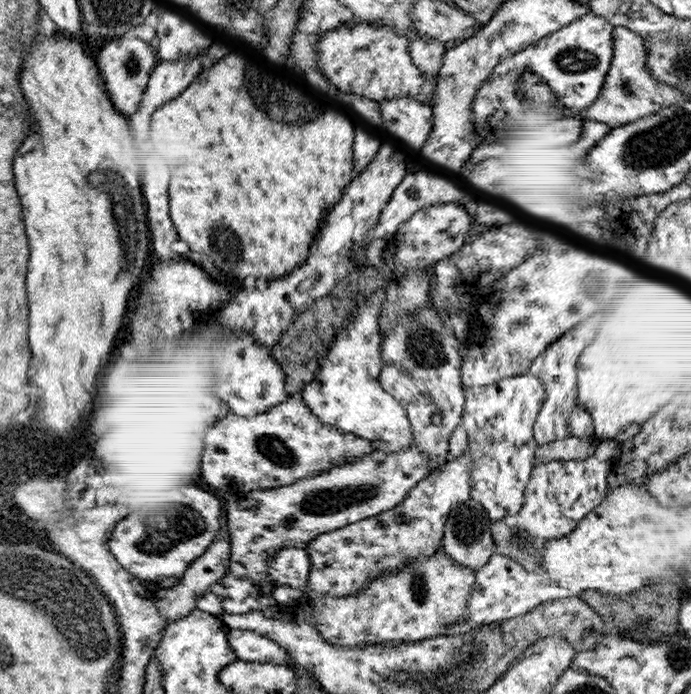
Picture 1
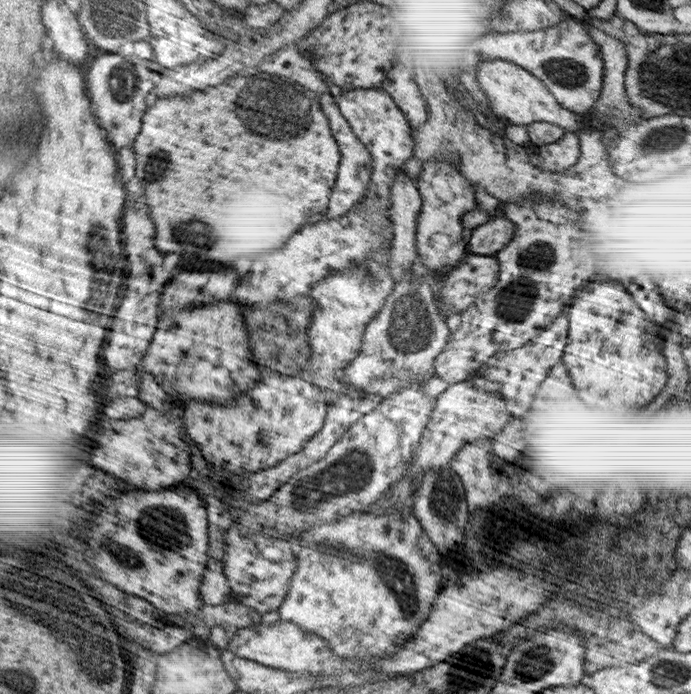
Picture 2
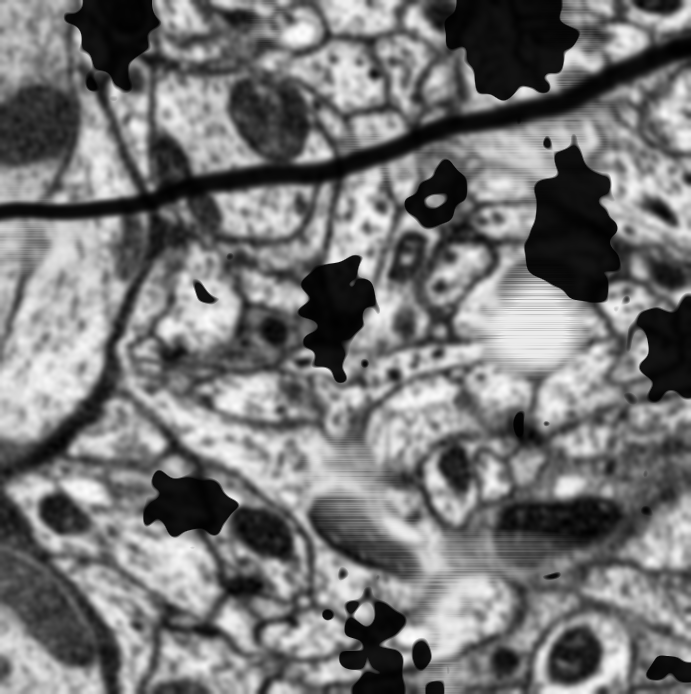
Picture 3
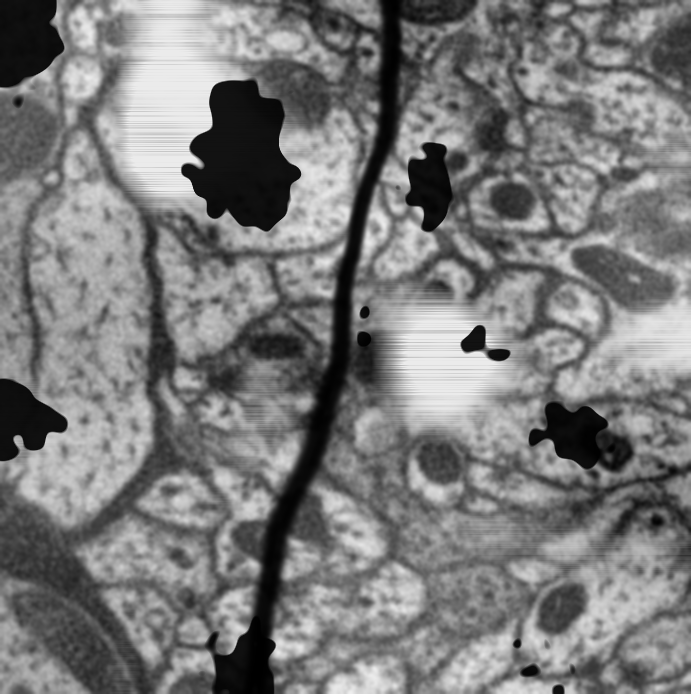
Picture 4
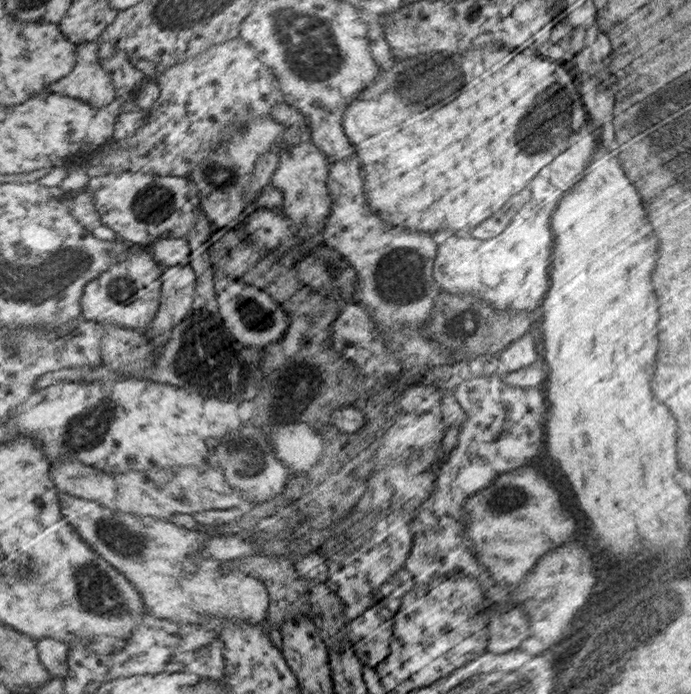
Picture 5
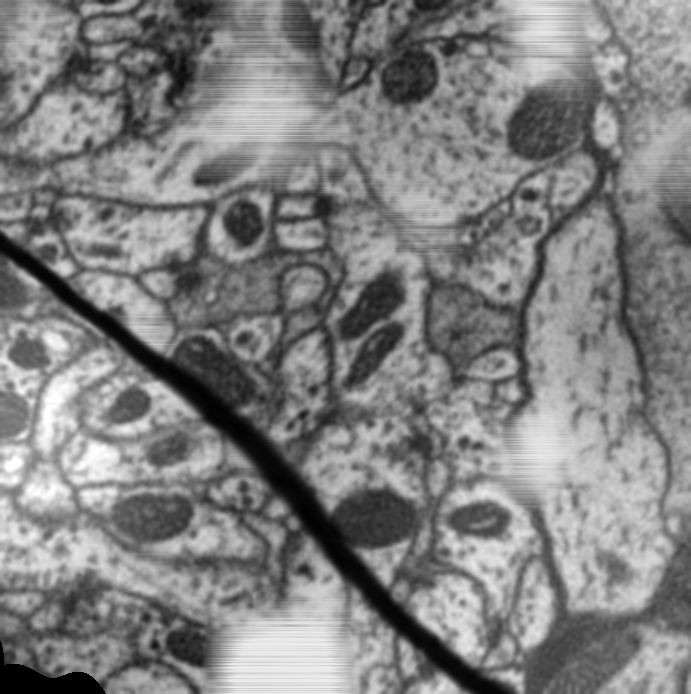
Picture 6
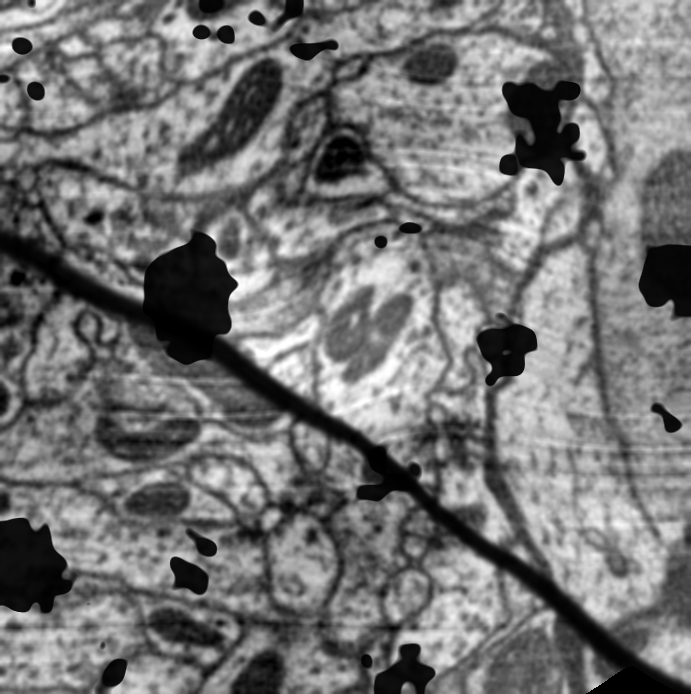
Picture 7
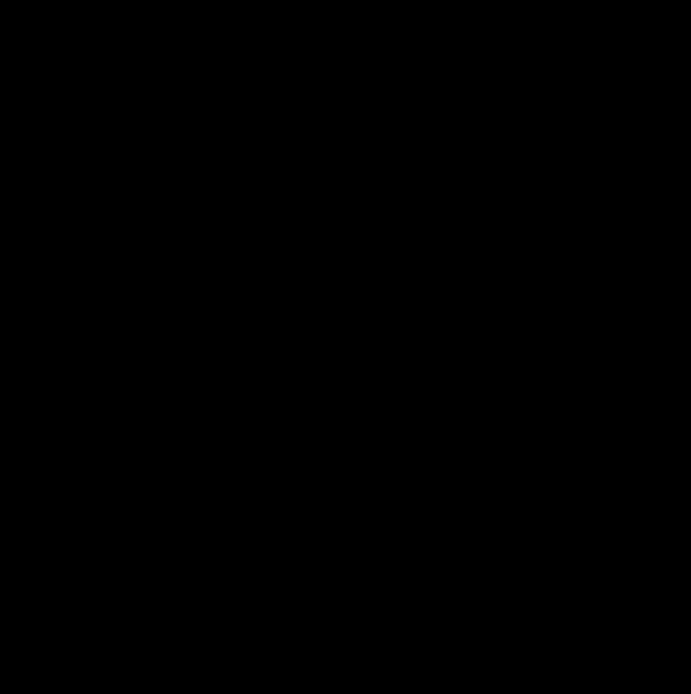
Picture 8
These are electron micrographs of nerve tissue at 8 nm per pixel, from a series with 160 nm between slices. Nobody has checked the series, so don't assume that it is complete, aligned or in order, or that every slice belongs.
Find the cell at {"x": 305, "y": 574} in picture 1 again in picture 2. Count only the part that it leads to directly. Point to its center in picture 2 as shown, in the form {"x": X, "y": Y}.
{"x": 258, "y": 571}

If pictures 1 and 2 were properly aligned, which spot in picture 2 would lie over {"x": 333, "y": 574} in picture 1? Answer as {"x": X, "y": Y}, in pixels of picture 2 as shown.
{"x": 316, "y": 598}

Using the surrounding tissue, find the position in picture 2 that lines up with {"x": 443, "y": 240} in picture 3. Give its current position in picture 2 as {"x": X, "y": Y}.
{"x": 449, "y": 262}

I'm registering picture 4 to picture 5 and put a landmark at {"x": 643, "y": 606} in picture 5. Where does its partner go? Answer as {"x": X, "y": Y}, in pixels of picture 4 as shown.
{"x": 66, "y": 614}

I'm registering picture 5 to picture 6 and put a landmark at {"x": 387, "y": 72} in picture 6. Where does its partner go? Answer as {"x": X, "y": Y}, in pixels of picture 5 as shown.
{"x": 410, "y": 66}

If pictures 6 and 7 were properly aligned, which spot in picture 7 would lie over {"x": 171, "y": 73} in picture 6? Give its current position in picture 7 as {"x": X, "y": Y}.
{"x": 155, "y": 49}

